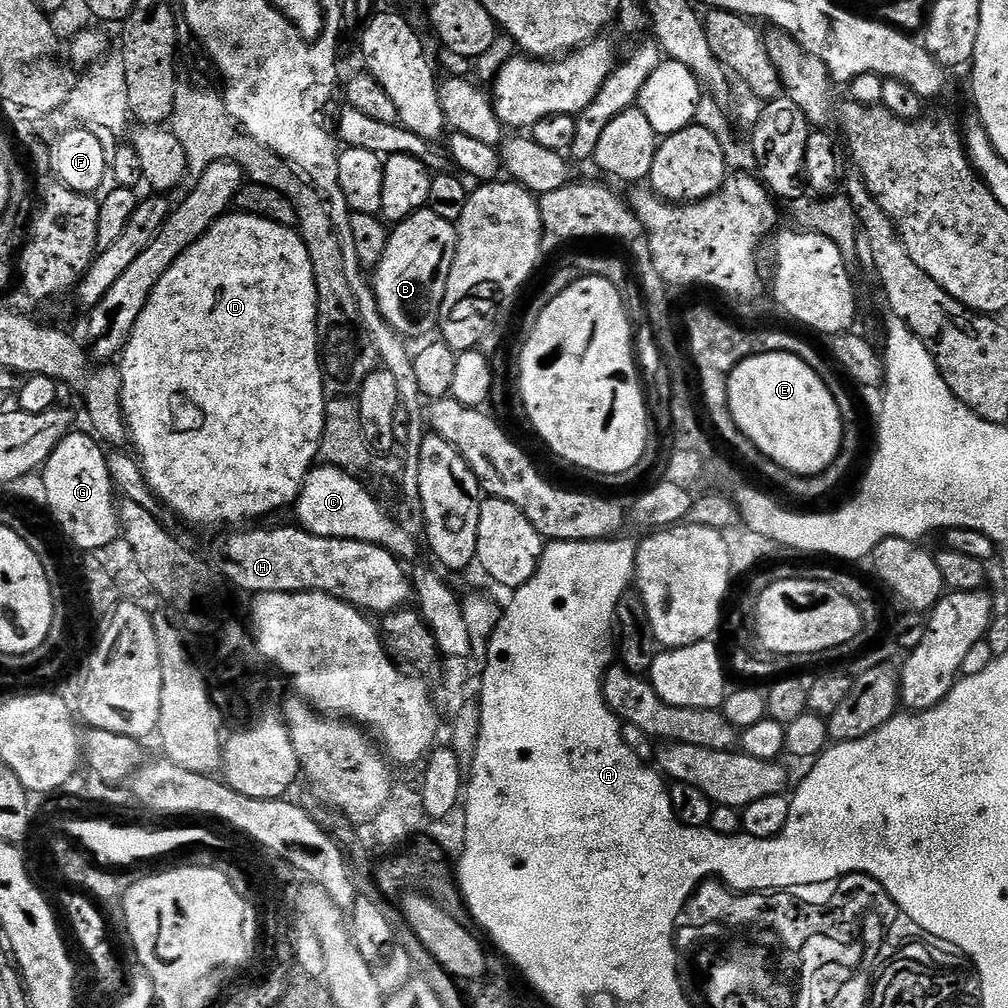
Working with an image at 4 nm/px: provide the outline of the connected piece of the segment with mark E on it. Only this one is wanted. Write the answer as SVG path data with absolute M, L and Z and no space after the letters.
M767 352L766 354L758 354L746 358L738 367L732 371L728 379L728 408L732 411L732 417L736 425L742 430L745 441L757 448L766 458L770 458L778 466L782 466L785 472L793 472L799 476L817 476L822 470L826 470L834 462L834 458L838 458L840 447L844 441L844 423L838 414L838 406L834 402L834 398L830 394L830 390L826 386L826 382L822 379L814 369L806 362L802 362L802 358L798 358L789 352Z

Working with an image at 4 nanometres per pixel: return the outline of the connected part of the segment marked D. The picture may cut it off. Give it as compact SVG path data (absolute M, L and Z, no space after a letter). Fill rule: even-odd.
M236 210L231 214L221 216L219 220L215 220L206 230L206 234L202 234L197 238L174 262L174 266L170 266L166 270L166 274L162 274L158 286L154 286L154 290L150 294L146 306L138 314L138 322L134 322L134 330L126 342L122 355L119 357L118 367L120 369L120 405L124 411L124 423L126 425L127 435L130 437L130 444L132 440L133 446L136 447L134 449L135 455L140 461L140 468L144 471L144 477L150 486L150 490L160 499L161 505L167 511L169 508L174 515L181 516L188 524L197 524L200 528L216 528L219 524L228 524L224 526L244 526L249 522L259 521L256 520L259 516L268 516L271 512L276 512L279 508L286 507L287 504L288 507L295 505L296 499L300 496L300 491L304 485L304 480L317 463L320 439L323 436L326 377L324 375L324 369L321 367L318 316L319 292L316 289L314 266L311 265L310 254L306 250L304 239L300 237L299 231L287 228L281 224L275 224L261 216L253 216L251 212Z

